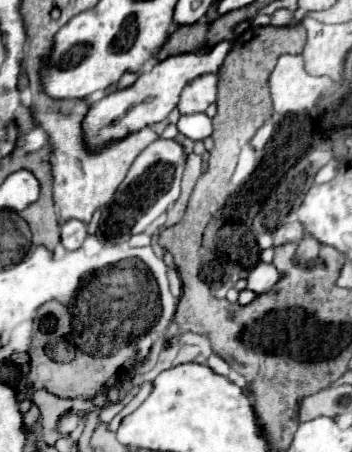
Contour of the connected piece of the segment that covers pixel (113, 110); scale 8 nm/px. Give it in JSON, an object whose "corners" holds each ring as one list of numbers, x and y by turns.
{"corners":[[224,40,216,46,210,48,210,52,186,52,178,56,168,56,162,62,156,62,154,68,146,74,142,74,132,88,118,90,102,98,100,102,94,102,84,118,84,132,86,132,86,142,90,148,100,148,106,142,114,138,122,138,130,132,136,132,144,126,152,126,164,118,178,106,180,92,184,86,204,74,216,74,218,68,222,66,232,42]]}

